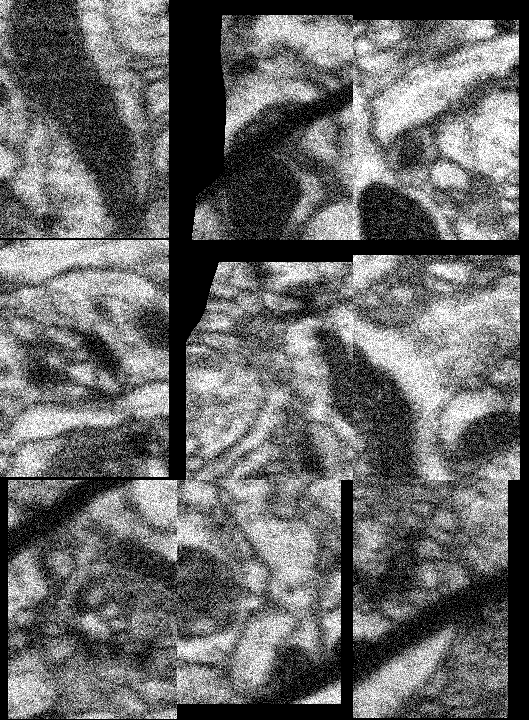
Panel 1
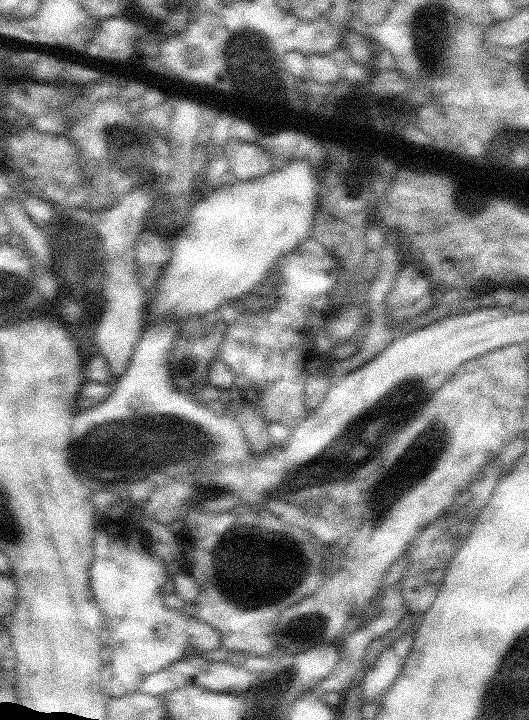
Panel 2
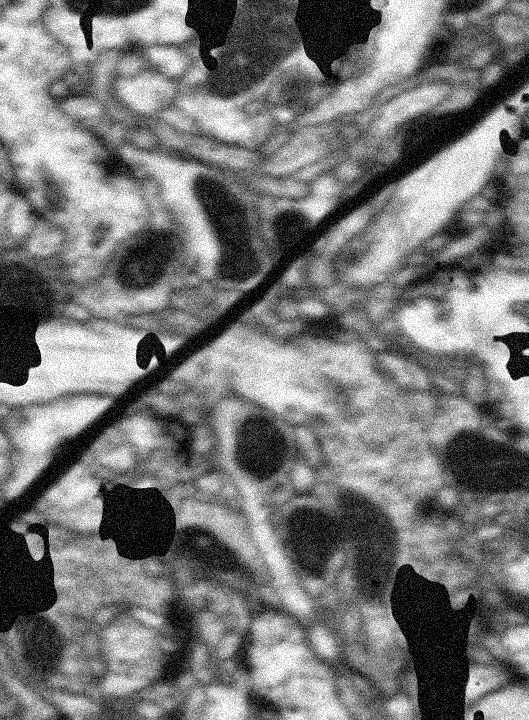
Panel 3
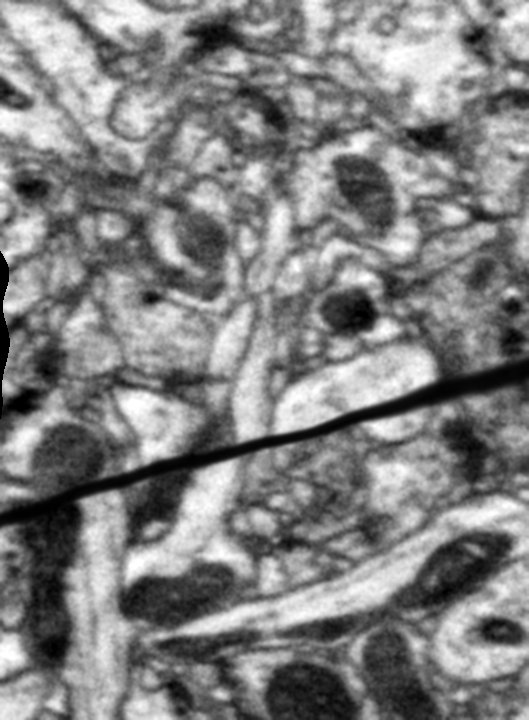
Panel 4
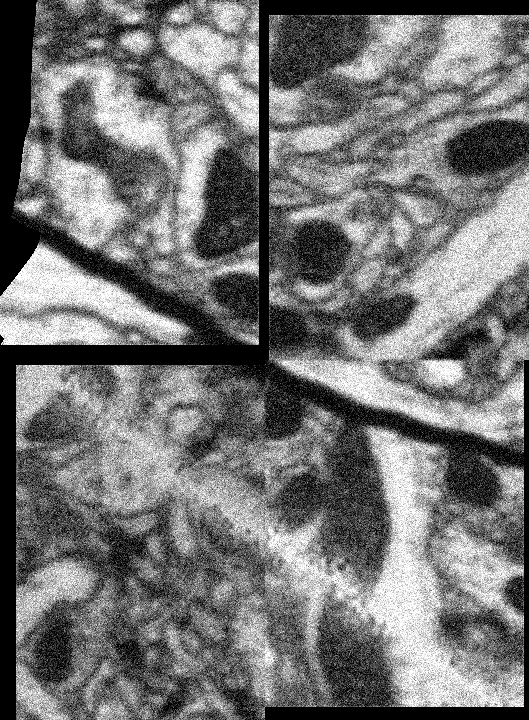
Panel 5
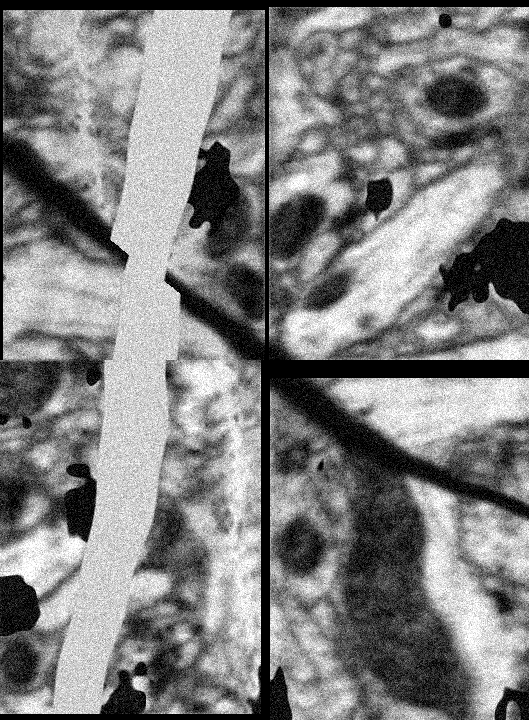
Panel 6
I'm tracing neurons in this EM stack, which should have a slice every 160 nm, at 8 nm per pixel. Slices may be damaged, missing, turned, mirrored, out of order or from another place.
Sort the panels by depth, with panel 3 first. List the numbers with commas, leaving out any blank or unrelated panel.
3, 5, 6, 1, 4, 2

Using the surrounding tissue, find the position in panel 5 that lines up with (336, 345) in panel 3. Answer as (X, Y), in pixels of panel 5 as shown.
(357, 372)

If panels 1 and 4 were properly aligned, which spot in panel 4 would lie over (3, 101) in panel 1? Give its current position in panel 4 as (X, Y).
(332, 714)

